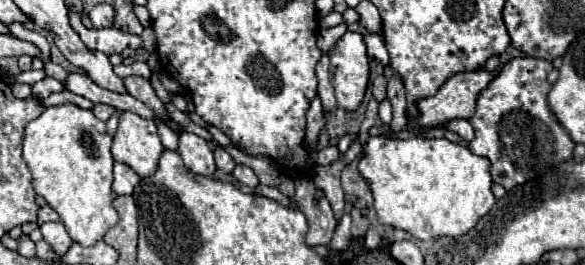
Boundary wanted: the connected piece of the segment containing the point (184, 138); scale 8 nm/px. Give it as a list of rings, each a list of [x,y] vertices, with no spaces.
[[[182,132],[180,134],[180,144],[178,144],[178,154],[184,160],[186,168],[194,174],[200,176],[212,176],[216,172],[216,164],[214,164],[214,154],[208,148],[206,140],[190,134],[190,132]]]

